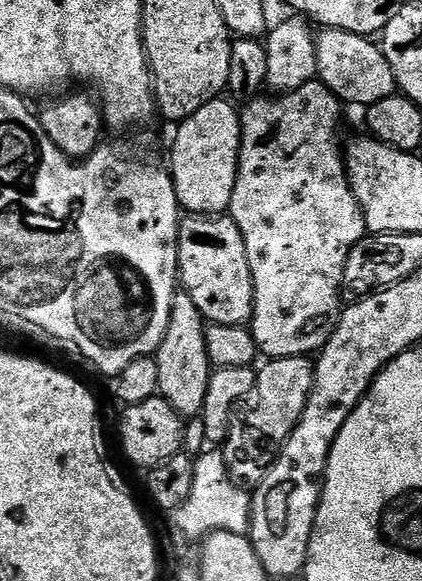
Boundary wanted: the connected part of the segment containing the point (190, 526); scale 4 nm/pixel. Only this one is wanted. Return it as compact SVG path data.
M203 451L194 463L192 493L188 495L188 499L180 508L173 510L172 517L178 524L179 531L186 537L199 536L198 538L201 538L207 533L220 531L246 535L250 531L251 500L251 494L245 493L230 478L230 473L226 470L226 461L218 454L218 451Z

